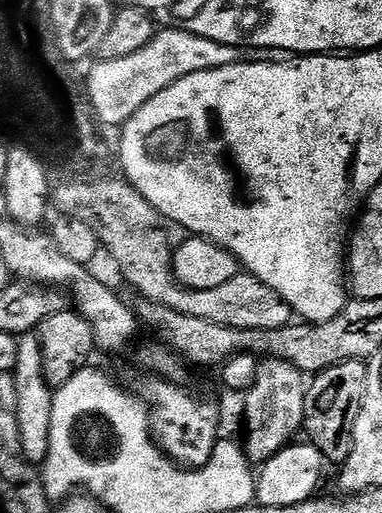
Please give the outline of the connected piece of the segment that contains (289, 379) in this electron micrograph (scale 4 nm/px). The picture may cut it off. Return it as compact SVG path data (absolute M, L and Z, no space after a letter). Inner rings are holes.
M265 357L257 364L255 381L244 392L245 399L245 439L243 450L250 464L265 463L275 453L294 442L293 434L305 426L303 405L307 390L306 376L287 361Z

